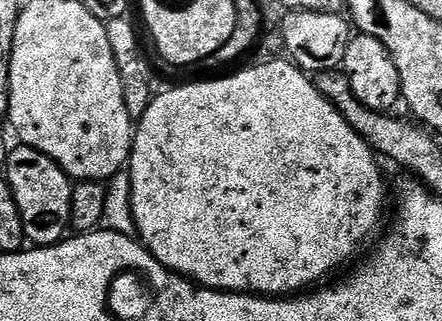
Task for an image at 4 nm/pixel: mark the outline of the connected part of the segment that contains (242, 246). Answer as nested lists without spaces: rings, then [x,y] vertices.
[[[271,60],[268,64],[247,68],[224,80],[203,80],[200,84],[183,84],[180,88],[171,88],[160,96],[158,93],[134,129],[129,171],[131,206],[138,239],[144,248],[151,251],[153,258],[157,258],[157,262],[161,262],[171,272],[187,277],[200,288],[272,298],[286,298],[302,293],[326,281],[326,276],[337,271],[346,260],[354,261],[355,251],[374,234],[375,227],[383,216],[383,207],[387,204],[387,184],[379,169],[380,157],[368,146],[365,138],[361,138],[361,134],[357,134],[357,130],[353,130],[353,126],[345,122],[342,114],[319,93],[314,79],[298,64],[283,60]]]

